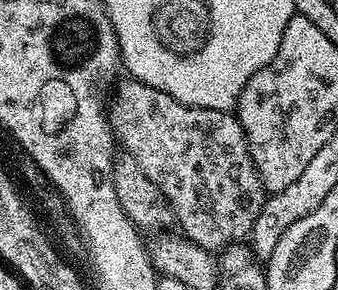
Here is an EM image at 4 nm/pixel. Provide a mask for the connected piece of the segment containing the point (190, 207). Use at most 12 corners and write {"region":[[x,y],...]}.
{"region":[[127,76],[111,133],[182,237],[242,243],[265,201],[238,117]]}

